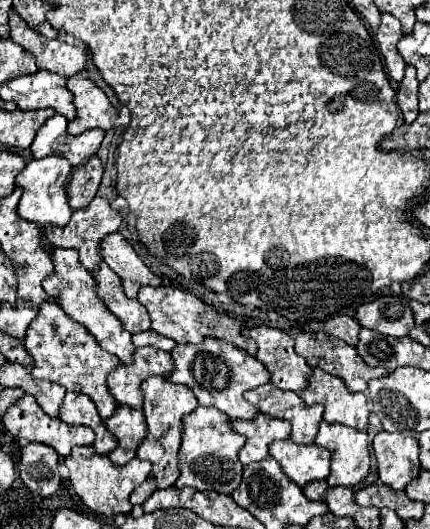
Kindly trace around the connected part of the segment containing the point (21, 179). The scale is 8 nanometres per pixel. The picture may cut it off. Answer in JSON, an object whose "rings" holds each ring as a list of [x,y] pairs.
{"rings":[[[45,157],[45,159],[31,159],[25,169],[17,175],[17,185],[23,189],[23,197],[19,201],[19,215],[27,221],[37,225],[65,225],[71,217],[71,207],[67,203],[65,193],[65,179],[71,173],[69,161],[65,157]]]}

